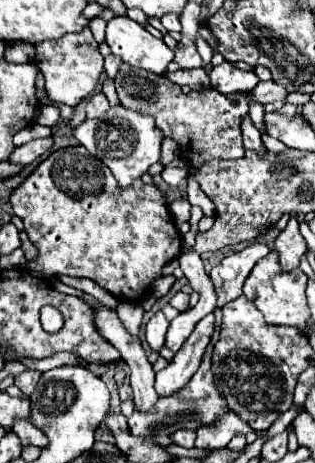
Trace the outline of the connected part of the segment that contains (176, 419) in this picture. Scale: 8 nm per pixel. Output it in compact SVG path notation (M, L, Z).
M219 308L215 310L215 318L217 318L215 338L211 340L211 346L207 348L207 354L203 356L203 362L201 362L199 370L195 372L195 376L179 392L175 392L171 396L159 396L157 404L151 410L141 412L139 408L135 408L135 412L127 418L127 428L133 436L153 438L153 436L171 436L173 432L185 430L185 428L187 430L197 430L201 426L211 426L215 420L219 420L223 414L229 412L227 402L223 400L223 396L215 388L213 374L211 374L211 354L213 354L213 344L217 342L217 336L219 336L219 322L221 322L221 310Z

